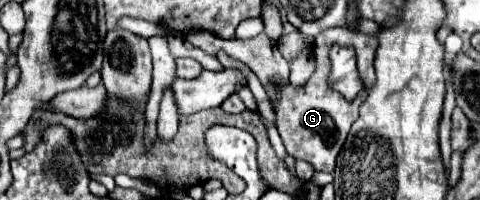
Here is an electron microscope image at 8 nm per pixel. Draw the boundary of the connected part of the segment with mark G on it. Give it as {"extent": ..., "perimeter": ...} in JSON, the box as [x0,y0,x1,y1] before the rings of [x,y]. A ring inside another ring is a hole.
{"extent":[274,27,378,173],"perimeter":[[[332,27],[332,29],[322,31],[322,35],[316,37],[316,41],[314,41],[316,71],[312,73],[310,81],[302,87],[284,87],[280,103],[274,105],[274,109],[276,109],[276,127],[278,127],[278,133],[284,141],[284,145],[286,145],[288,155],[308,161],[316,171],[326,171],[326,173],[334,171],[336,155],[342,149],[352,123],[358,119],[360,105],[366,101],[370,89],[376,83],[376,71],[374,71],[376,49],[378,49],[378,39],[358,35],[358,33],[350,31],[348,27]],[[332,45],[352,47],[356,51],[358,75],[364,83],[364,89],[352,101],[346,101],[338,91],[334,91],[330,87],[330,81],[328,81],[330,57],[328,57],[328,53],[330,53]]]}

